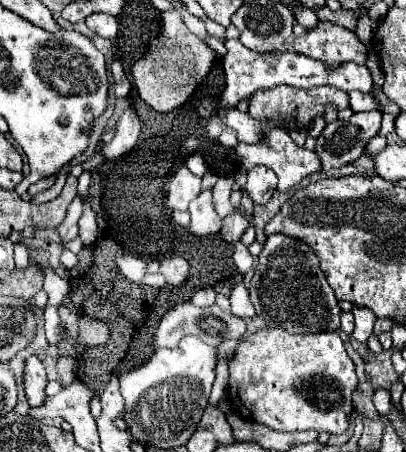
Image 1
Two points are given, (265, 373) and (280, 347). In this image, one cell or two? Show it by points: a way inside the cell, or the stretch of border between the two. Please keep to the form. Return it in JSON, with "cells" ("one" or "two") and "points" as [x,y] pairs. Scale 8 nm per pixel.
{"cells":"one","points":[[280,362]]}

